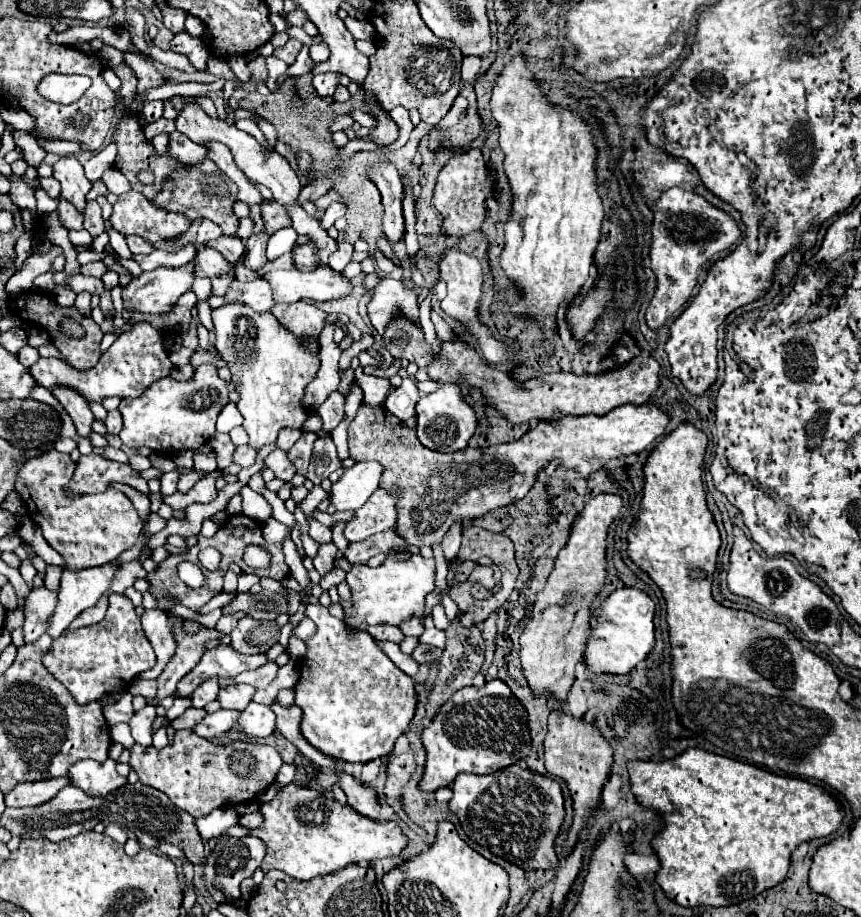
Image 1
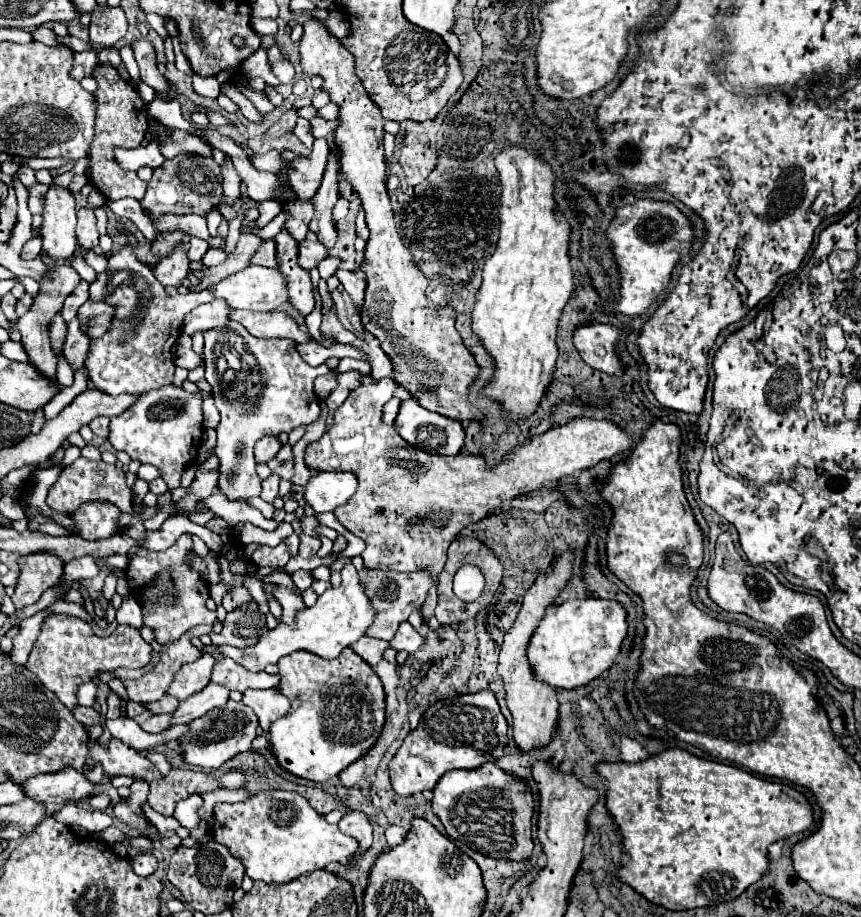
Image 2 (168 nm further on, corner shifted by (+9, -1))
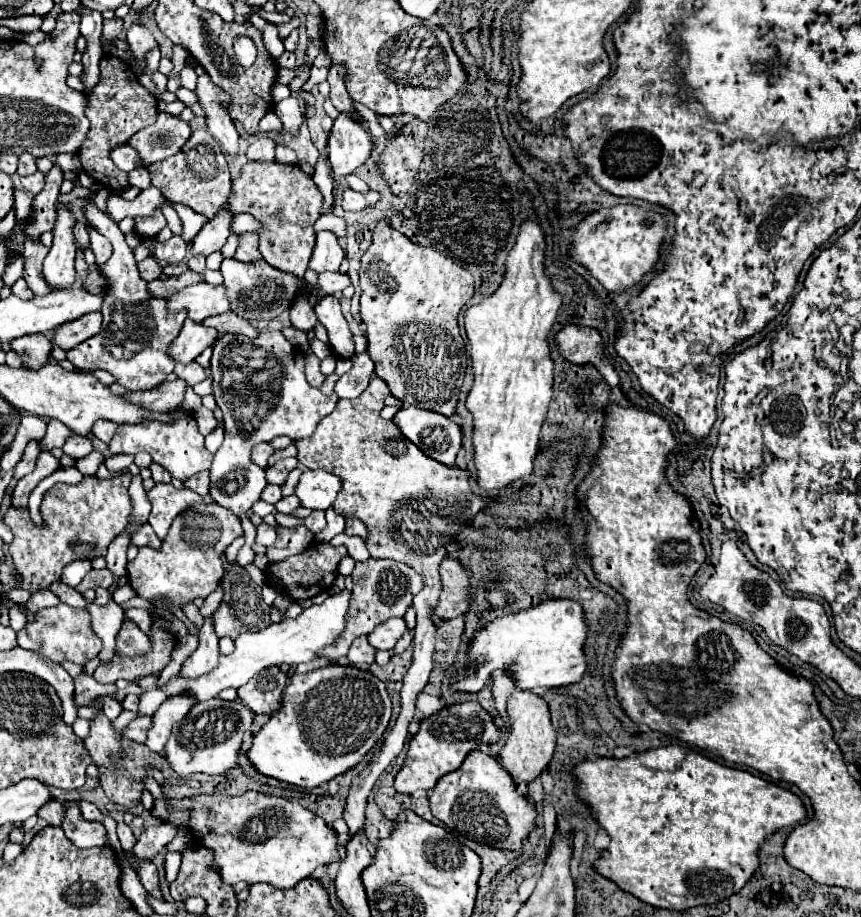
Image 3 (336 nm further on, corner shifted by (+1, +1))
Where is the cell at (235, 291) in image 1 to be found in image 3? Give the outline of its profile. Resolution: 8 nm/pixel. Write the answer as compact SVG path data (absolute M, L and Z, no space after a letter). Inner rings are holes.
M186 319L180 335L176 337L176 341L172 341L172 349L168 349L168 355L178 363L184 365L192 363L206 347L212 345L214 337L216 337L216 329Z

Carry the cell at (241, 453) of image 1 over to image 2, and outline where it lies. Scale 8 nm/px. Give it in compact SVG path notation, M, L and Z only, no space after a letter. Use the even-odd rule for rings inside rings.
M212 455L206 463L202 463L196 471L196 477L188 489L188 495L182 497L176 505L178 507L184 507L186 511L190 511L190 515L194 513L194 507L196 507L196 501L198 499L206 499L212 495L214 487L216 487L216 479L220 477L218 475L218 467L220 467L220 461L216 459L216 455Z

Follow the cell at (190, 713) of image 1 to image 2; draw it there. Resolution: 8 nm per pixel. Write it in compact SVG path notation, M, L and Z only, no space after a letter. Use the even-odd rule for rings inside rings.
M162 713L162 715L154 715L152 719L144 721L140 727L148 733L160 733L162 729L166 729L168 725L172 725L172 713Z

